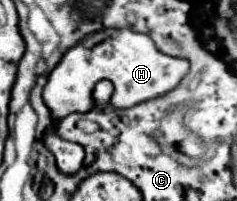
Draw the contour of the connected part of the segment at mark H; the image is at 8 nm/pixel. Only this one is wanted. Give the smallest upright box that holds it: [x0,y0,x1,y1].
[42,29,190,115]

